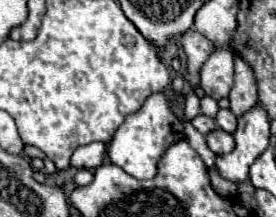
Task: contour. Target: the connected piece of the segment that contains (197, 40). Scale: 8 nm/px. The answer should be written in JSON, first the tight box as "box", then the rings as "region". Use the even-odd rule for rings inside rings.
{"box":[181,29,213,97],"region":[[[189,29],[187,33],[181,35],[181,45],[187,53],[187,61],[189,61],[189,69],[187,69],[187,81],[193,85],[195,93],[201,97],[203,89],[199,87],[199,69],[203,65],[203,61],[213,53],[213,43],[203,37],[199,31]]]}

